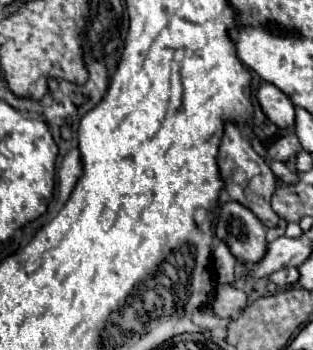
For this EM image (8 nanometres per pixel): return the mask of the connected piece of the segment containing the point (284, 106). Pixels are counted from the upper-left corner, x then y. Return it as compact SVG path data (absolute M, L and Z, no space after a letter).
M263 82L261 88L257 90L257 100L263 108L263 112L267 114L267 118L279 126L279 128L295 128L295 104L291 102L291 98L281 92L279 88L275 88L273 84Z

